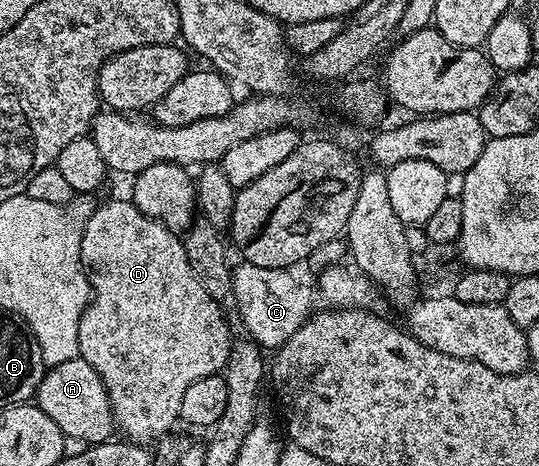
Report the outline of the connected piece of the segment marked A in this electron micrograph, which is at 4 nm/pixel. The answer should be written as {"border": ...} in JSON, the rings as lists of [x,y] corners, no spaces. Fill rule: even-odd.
{"border":[[[77,358],[48,368],[36,391],[34,403],[46,418],[51,418],[58,425],[58,430],[62,430],[69,441],[81,440],[81,445],[91,446],[106,444],[113,439],[116,419],[112,417],[110,398],[102,378],[98,378],[90,362]]]}

